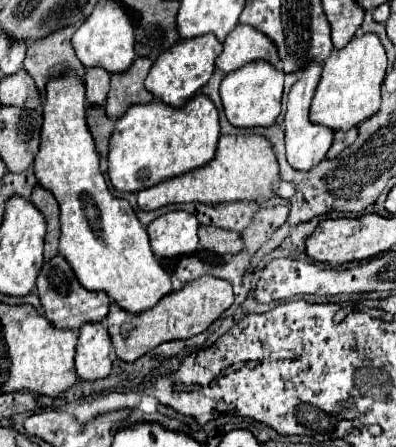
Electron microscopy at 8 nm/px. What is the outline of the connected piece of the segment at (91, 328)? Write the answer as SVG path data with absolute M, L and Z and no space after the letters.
M88 322L80 328L76 346L76 372L82 380L98 380L110 374L112 342L102 322Z

